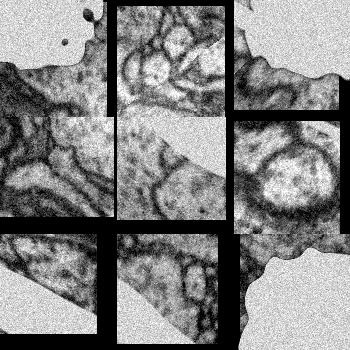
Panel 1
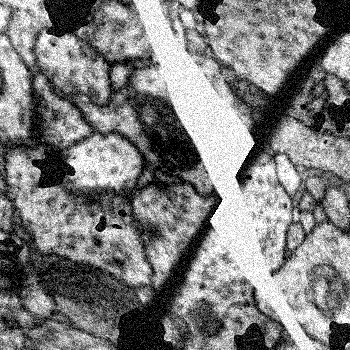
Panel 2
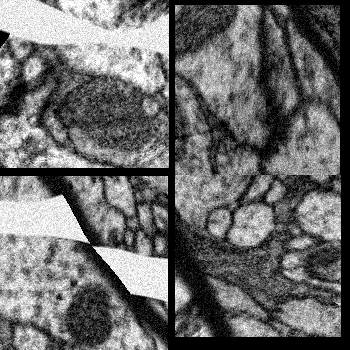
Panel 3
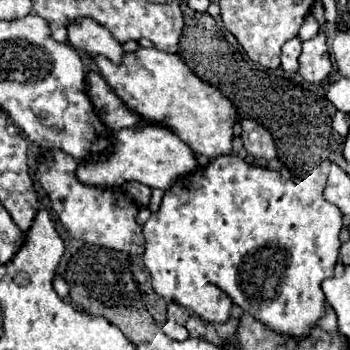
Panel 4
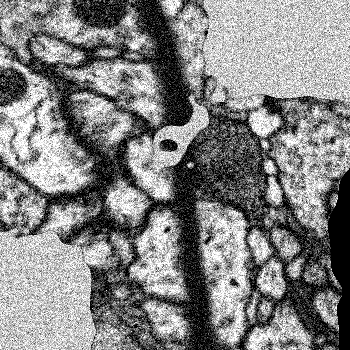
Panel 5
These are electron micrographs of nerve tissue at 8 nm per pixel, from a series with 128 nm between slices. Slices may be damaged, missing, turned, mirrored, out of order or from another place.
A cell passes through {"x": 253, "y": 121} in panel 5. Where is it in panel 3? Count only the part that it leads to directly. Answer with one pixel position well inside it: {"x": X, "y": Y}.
{"x": 302, "y": 243}

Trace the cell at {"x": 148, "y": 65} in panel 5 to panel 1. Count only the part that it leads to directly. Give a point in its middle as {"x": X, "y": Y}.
{"x": 33, "y": 198}

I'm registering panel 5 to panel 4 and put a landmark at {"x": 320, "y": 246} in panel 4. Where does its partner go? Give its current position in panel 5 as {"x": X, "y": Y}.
{"x": 229, "y": 296}

